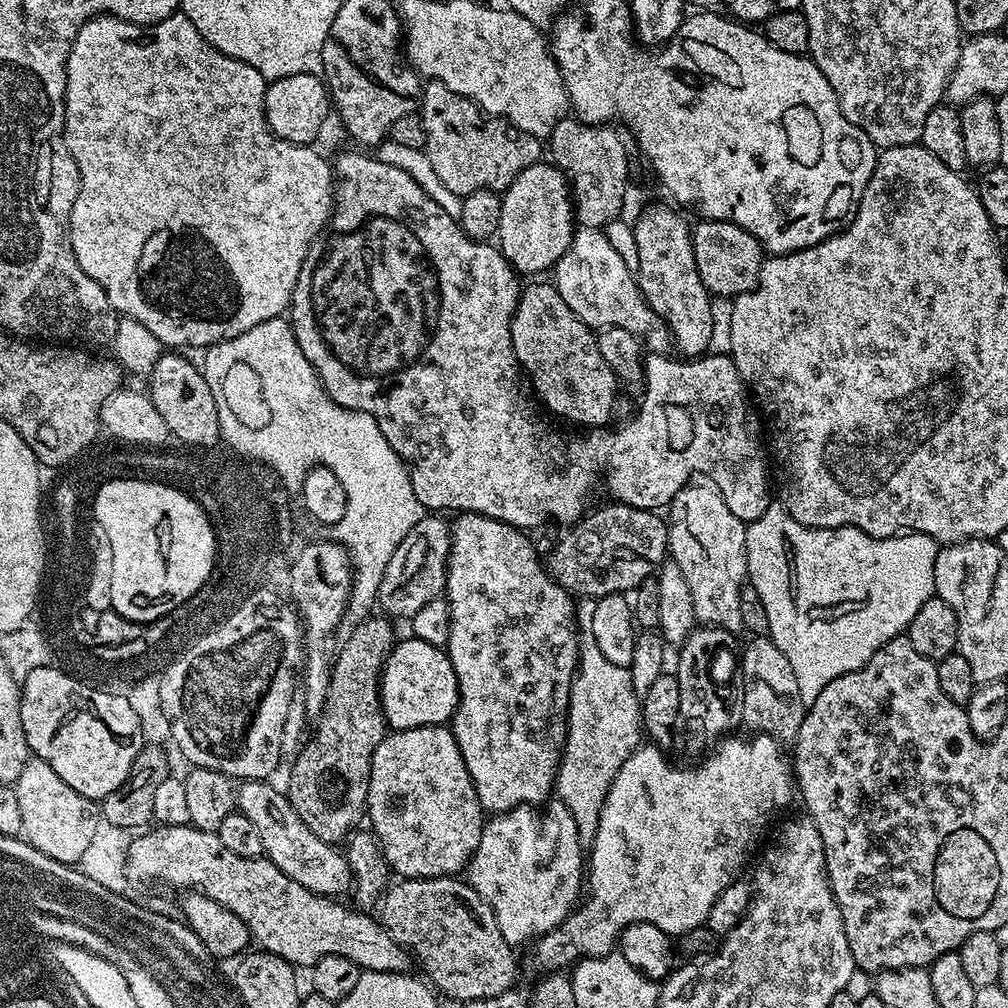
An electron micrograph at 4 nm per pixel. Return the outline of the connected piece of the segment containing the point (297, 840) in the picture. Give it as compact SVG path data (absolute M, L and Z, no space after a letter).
M248 780L236 789L236 808L254 822L258 829L258 835L262 838L264 856L282 870L298 886L306 886L306 890L317 892L319 896L329 898L339 897L339 892L349 891L352 882L352 871L348 869L348 858L343 851L335 852L337 849L324 840L320 840L298 818L288 802L287 795L260 780Z

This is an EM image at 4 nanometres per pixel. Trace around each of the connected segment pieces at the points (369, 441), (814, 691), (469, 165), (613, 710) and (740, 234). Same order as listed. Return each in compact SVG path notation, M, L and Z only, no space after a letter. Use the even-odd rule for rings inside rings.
M287 319L262 322L246 330L246 334L238 334L238 338L211 345L203 356L202 371L218 406L220 440L225 445L237 444L243 458L257 464L267 464L288 490L301 488L306 474L317 466L330 469L334 478L338 478L344 491L344 518L331 529L330 536L348 553L353 567L348 606L338 625L341 633L351 632L373 615L378 604L382 574L386 574L386 562L390 562L394 550L398 550L398 542L402 542L402 538L406 538L406 534L410 534L410 530L414 530L414 526L426 514L426 509L414 494L408 467L384 437L380 421L357 408L344 408L328 397L314 366L306 354L302 354Z
M780 502L769 503L766 514L762 514L762 518L751 521L747 525L747 530L748 580L754 586L754 590L758 590L758 595L762 597L762 602L766 606L767 635L774 642L774 646L778 646L778 650L782 650L782 654L786 654L786 659L790 661L794 678L798 681L798 694L806 706L812 704L814 698L818 698L818 694L822 694L822 690L826 690L826 686L834 682L834 678L858 670L883 644L901 635L914 618L914 614L918 614L918 610L922 610L922 606L926 606L926 602L936 596L934 562L938 545L935 540L931 540L929 536L921 532L909 532L906 536L878 538L857 528L807 528L802 526L802 522L794 522L794 518Z
M437 80L423 85L418 113L425 130L423 149L430 158L430 166L434 166L434 174L438 174L446 190L454 190L461 197L487 188L503 193L526 166L541 159L541 137L526 134L499 116L481 112L474 101Z
M591 638L581 639L580 667L572 680L572 693L568 699L568 736L564 740L564 754L560 757L560 768L556 772L555 795L570 810L574 826L578 826L581 845L591 845L598 830L598 818L606 802L606 794L626 758L642 744L640 723L640 697L632 685L632 674L628 668L614 666L599 650Z
M704 218L699 223L692 228L692 245L694 262L698 262L698 274L706 290L713 297L735 298L756 287L760 281L760 266L766 259L764 247L760 245L758 238L729 220Z

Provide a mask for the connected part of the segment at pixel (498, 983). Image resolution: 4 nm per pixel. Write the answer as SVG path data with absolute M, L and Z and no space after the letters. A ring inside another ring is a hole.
M400 878L383 893L378 907L378 919L384 929L402 948L408 949L415 963L417 960L424 967L423 975L437 993L445 992L452 1000L467 1002L494 998L515 985L512 984L516 980L513 945L502 938L502 930L498 930L498 922L487 902L463 879Z

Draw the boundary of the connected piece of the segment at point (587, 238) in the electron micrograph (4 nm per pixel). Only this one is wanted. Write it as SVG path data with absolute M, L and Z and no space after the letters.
M577 227L572 233L566 254L562 254L556 263L554 275L558 294L562 294L566 306L570 306L570 310L574 310L577 318L589 328L630 330L630 334L638 337L647 347L649 344L653 353L664 354L669 351L672 336L664 325L664 319L644 301L633 269L622 262L618 250L610 246L601 229Z

